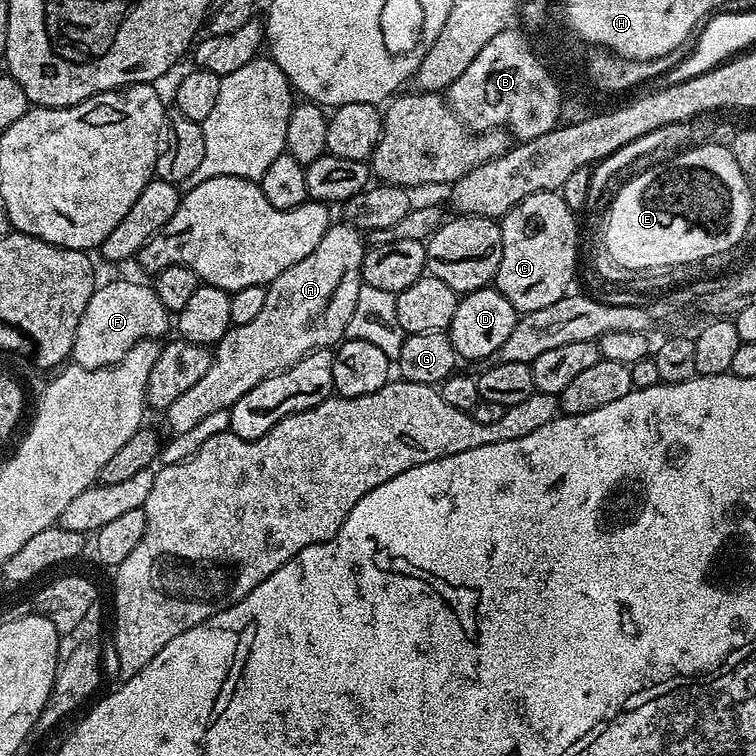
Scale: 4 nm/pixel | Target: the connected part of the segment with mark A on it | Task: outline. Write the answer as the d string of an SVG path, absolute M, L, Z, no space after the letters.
M332 222L318 246L300 262L290 266L290 270L282 270L278 278L267 285L266 303L261 312L252 321L245 324L233 324L215 345L210 370L206 370L203 378L198 378L195 386L190 386L182 398L170 402L163 413L172 436L186 434L186 430L198 426L202 418L215 414L223 408L231 409L246 390L254 390L258 382L270 378L279 372L285 372L318 348L332 348L345 339L346 322L350 322L350 314L354 314L354 305L358 303L358 290L362 283L360 271L366 251L366 240L360 229L345 222Z

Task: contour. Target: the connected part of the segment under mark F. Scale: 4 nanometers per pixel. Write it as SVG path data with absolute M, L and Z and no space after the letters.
M132 280L101 283L86 302L78 334L74 334L71 359L77 368L110 368L117 364L138 342L160 338L170 328L170 314L162 306L155 287L135 284Z

